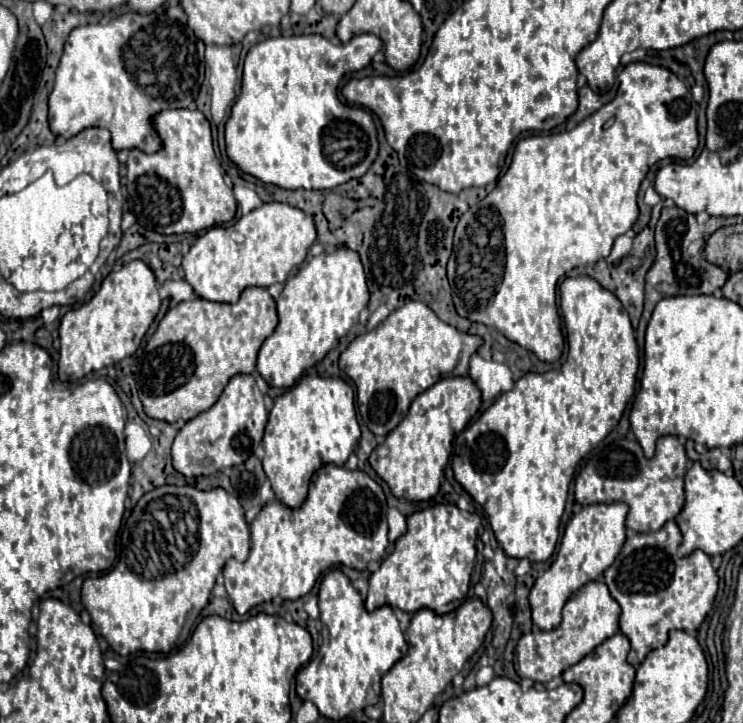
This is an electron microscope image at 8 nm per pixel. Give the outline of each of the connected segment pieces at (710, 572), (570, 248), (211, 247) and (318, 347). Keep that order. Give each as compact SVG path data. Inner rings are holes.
M673 520L657 532L629 534L617 560L603 574L611 596L621 606L619 626L631 640L629 664L633 668L639 668L649 652L665 646L671 630L695 634L713 608L719 578L711 566L711 558L705 552L693 552L693 556L679 558L679 546L681 532Z
M633 62L619 74L615 100L605 104L579 126L569 132L521 138L515 146L511 166L499 178L495 190L485 198L487 204L479 202L469 208L457 226L453 244L453 256L457 262L453 304L457 314L471 322L497 328L511 342L535 352L543 362L557 362L565 346L555 302L557 282L575 266L587 266L607 258L615 238L633 228L639 218L637 192L653 164L665 158L693 158L699 144L695 108L697 104L691 92L671 70Z
M269 202L241 216L241 220L231 226L209 228L193 242L181 266L185 270L185 280L193 286L197 296L211 302L235 304L249 286L269 288L273 284L283 284L307 258L315 240L317 232L311 216L289 204Z
M337 248L333 252L313 256L285 282L277 300L279 324L259 350L257 372L273 388L291 388L327 356L351 326L359 322L359 314L367 302L369 290L357 252Z

